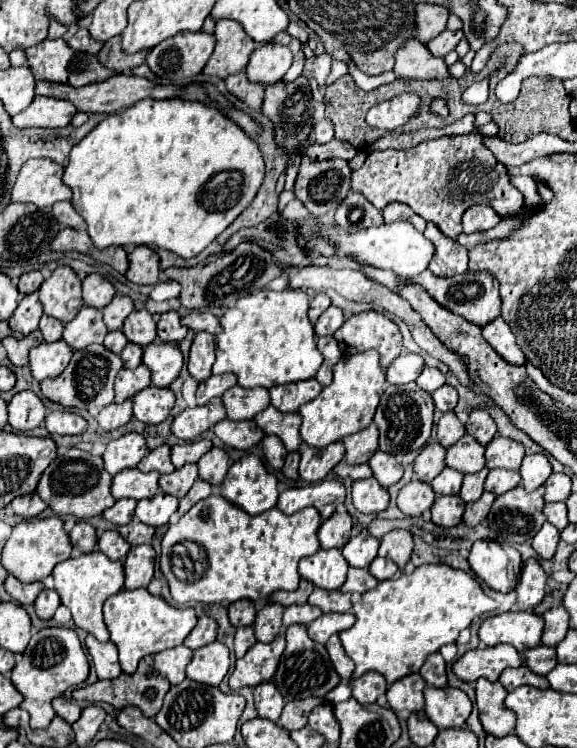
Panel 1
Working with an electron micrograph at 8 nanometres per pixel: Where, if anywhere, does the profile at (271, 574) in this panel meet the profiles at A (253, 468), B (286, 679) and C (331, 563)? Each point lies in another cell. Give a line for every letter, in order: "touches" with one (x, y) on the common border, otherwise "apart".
A: touches (244, 509)
B: apart
C: touches (301, 559)

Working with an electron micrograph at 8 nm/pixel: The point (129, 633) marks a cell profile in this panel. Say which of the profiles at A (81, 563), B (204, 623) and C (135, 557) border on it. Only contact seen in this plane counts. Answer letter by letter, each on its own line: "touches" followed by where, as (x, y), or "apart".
A: touches (103, 613)
B: touches (190, 631)
C: touches (135, 589)

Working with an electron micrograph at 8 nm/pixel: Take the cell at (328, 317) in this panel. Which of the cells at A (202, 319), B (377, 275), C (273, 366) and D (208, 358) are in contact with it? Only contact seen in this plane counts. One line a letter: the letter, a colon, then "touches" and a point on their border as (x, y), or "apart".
A: apart
B: apart
C: touches (314, 331)
D: apart

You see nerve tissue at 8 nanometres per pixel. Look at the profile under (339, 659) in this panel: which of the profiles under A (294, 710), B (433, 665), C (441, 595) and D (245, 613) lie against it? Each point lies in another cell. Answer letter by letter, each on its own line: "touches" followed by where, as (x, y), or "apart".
A: apart
B: apart
C: touches (347, 654)
D: apart

